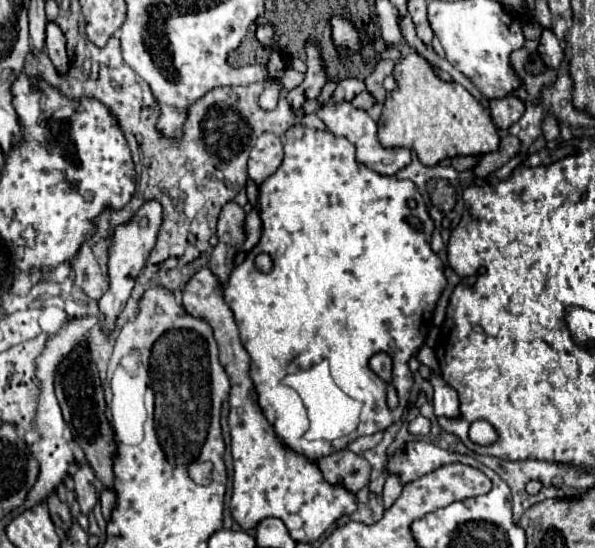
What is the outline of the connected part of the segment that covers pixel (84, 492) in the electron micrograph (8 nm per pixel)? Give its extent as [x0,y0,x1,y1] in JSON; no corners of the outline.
[74,465,98,515]

